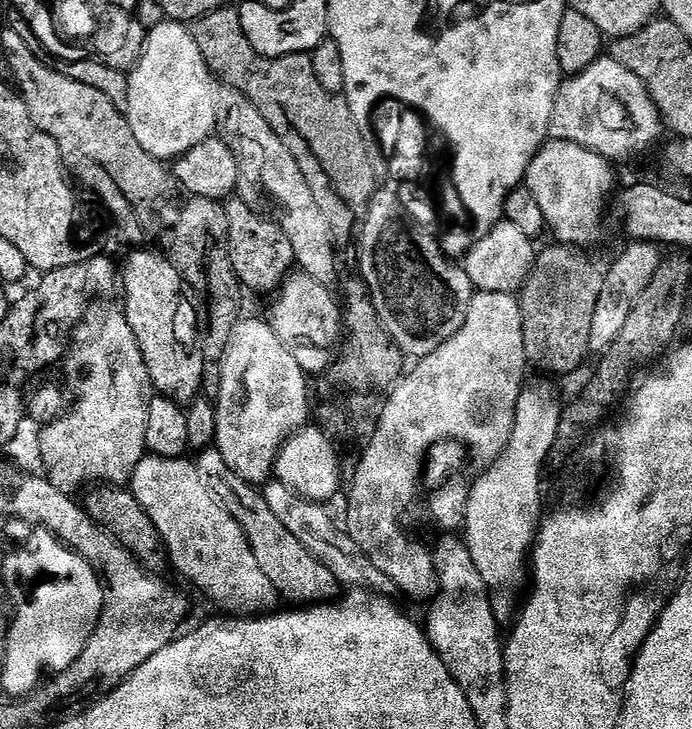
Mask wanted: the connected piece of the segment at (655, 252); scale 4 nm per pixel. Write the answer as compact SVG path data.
M633 241L627 246L628 248L620 256L618 254L609 265L604 288L596 305L589 342L590 352L594 354L607 352L609 346L617 340L618 334L630 318L634 303L638 302L638 298L646 291L647 286L650 286L662 263L662 255L659 254L661 251L657 245L647 241Z

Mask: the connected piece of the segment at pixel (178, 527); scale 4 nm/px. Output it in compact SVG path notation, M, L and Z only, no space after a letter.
M151 454L145 455L145 458L142 462L138 462L138 466L134 470L132 479L130 481L130 491L134 499L141 504L142 510L149 515L150 521L158 530L160 535L160 543L162 545L163 551L166 553L167 559L169 561L173 560L176 563L176 568L209 600L212 604L217 604L221 608L221 613L227 614L232 618L257 618L259 616L271 613L273 609L277 607L275 604L278 604L278 597L275 592L274 586L270 584L270 580L266 578L266 574L262 572L260 566L258 566L258 561L254 558L254 551L250 548L249 542L239 524L237 524L226 512L222 510L221 507L217 506L216 503L213 503L213 499L210 494L206 494L206 490L202 487L202 482L198 479L198 472L196 470L196 465L191 459L188 458L177 458L175 460L165 460L158 456L153 456Z

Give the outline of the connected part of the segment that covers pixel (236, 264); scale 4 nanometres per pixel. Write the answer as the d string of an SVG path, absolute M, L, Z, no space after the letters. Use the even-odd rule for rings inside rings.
M232 198L224 204L228 219L226 247L228 261L241 285L252 292L275 293L288 279L296 264L296 255L283 227L275 219L263 220L244 200Z

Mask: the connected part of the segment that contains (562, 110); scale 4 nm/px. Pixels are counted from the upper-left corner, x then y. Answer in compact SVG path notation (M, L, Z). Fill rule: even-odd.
M601 58L593 62L593 64L591 64L591 66L589 66L582 74L565 79L563 83L561 83L558 94L556 95L556 101L554 102L554 110L550 114L550 130L548 131L548 134L551 139L577 144L586 150L590 150L594 154L604 157L604 159L609 162L617 162L616 160L628 160L631 156L640 156L643 152L650 151L651 148L659 142L660 135L665 135L665 132L664 121L660 119L660 111L654 106L654 102L650 98L650 94L646 90L644 83L642 83L634 74L630 74L630 72L626 70L624 66L617 63L616 60Z

